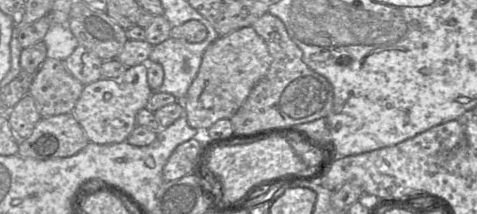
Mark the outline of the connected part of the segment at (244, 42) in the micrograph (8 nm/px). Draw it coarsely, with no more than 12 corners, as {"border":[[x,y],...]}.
{"border":[[252,26],[205,50],[183,100],[189,125],[231,119],[272,57]]}

